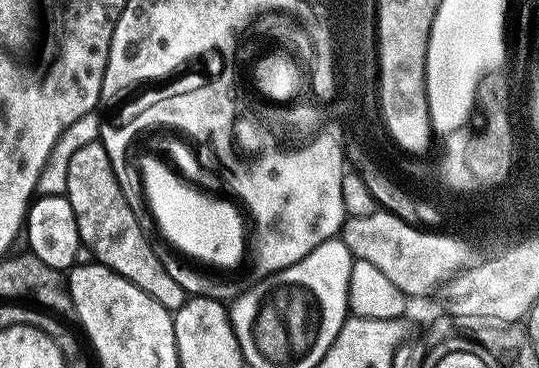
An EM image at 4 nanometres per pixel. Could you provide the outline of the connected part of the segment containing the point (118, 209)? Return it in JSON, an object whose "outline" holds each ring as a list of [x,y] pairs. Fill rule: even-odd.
{"outline":[[[96,141],[78,149],[71,156],[67,168],[67,185],[64,196],[71,209],[75,209],[75,225],[79,225],[79,237],[84,250],[90,251],[96,262],[110,267],[119,277],[131,281],[147,297],[155,297],[163,309],[175,313],[187,298],[183,285],[163,269],[163,261],[155,257],[155,249],[150,236],[145,236],[133,207],[129,204],[126,188],[119,178],[119,172],[111,165],[104,142]]]}

